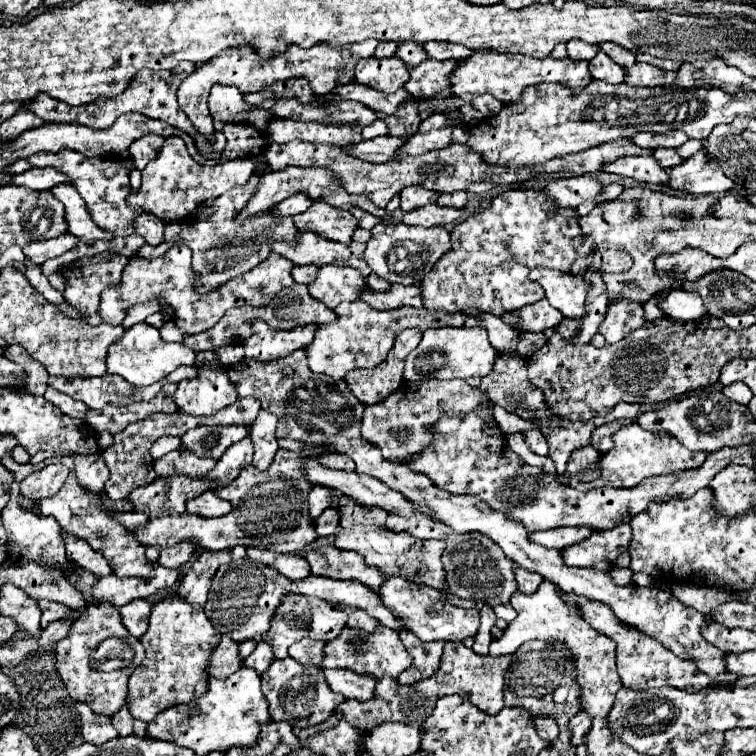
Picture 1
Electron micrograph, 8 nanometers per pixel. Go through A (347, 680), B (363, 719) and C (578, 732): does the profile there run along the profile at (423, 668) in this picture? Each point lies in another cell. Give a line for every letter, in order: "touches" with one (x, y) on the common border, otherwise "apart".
A: apart
B: touches (429, 676)
C: apart

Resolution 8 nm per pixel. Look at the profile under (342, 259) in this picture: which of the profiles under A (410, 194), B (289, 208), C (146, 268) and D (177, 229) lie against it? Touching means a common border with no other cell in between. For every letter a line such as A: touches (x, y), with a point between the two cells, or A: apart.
A: apart
B: apart
C: touches (284, 257)
D: touches (284, 242)

